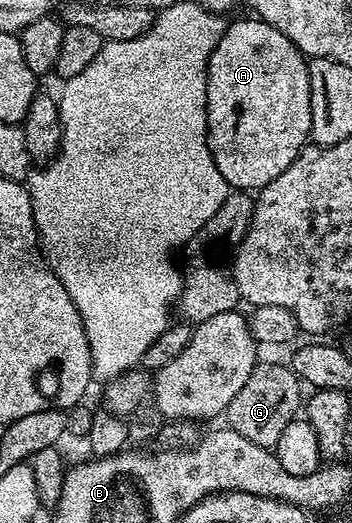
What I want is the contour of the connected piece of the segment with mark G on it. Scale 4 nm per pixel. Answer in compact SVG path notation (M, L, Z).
M260 363L253 374L249 374L249 382L241 386L237 398L229 402L225 413L226 427L249 438L249 442L257 442L257 446L274 449L277 438L281 438L281 430L285 430L285 426L289 426L289 422L296 419L300 411L299 388L301 389L299 377L286 363Z

